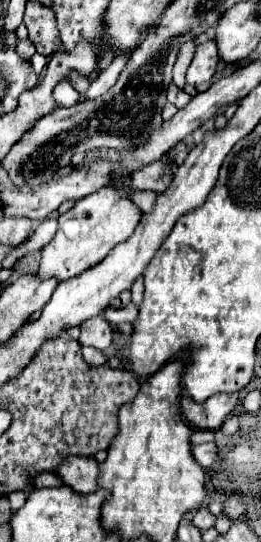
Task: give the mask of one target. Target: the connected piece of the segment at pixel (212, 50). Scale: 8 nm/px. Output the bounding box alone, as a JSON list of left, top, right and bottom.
[187,40,219,86]

